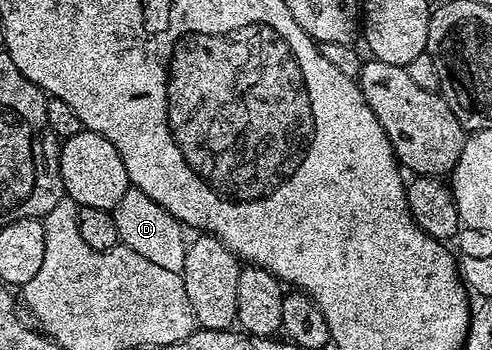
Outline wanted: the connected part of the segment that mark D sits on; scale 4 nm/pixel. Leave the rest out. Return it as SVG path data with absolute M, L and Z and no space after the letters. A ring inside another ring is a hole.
M131 186L127 192L123 194L123 198L119 200L119 204L111 212L115 220L116 228L119 231L120 243L128 247L129 250L139 253L149 263L153 263L164 268L169 272L181 274L184 271L186 264L186 248L187 238L184 238L184 227L177 218L167 213L163 207L157 202L151 200L149 196L141 189Z

